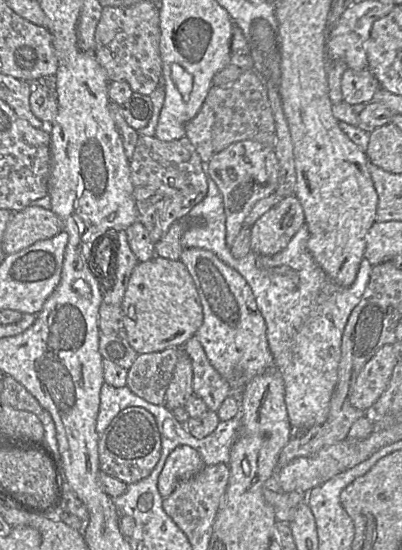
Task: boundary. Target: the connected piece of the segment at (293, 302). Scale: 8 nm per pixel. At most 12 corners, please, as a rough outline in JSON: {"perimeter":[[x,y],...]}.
{"perimeter":[[208,162],[183,249],[246,280],[295,431],[328,417],[343,332],[373,266],[341,288],[307,246],[234,258]]}

